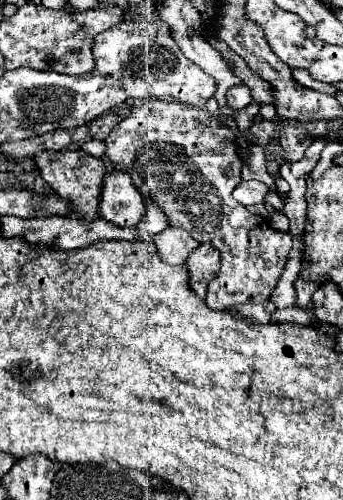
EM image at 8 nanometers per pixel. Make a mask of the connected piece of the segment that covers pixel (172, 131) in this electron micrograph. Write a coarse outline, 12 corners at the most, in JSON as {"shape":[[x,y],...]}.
{"shape":[[147,98],[105,138],[145,202],[221,254],[205,304],[269,300],[291,236],[231,192],[235,132]]}

